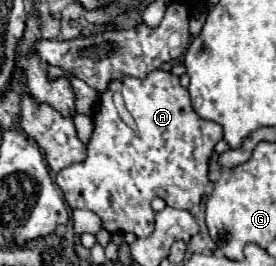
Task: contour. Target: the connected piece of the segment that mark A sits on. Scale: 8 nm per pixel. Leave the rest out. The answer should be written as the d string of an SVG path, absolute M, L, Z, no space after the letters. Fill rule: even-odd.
M155 70L145 78L131 78L123 76L119 80L113 80L105 92L97 92L99 108L93 116L95 128L91 134L91 140L87 144L87 158L79 164L71 164L69 168L63 168L55 182L63 190L65 202L71 208L85 208L95 212L103 220L103 228L107 232L133 232L135 236L151 236L155 228L155 212L151 210L153 198L163 198L167 206L191 210L195 204L201 202L201 198L207 194L211 180L209 180L209 160L215 152L215 144L223 140L223 128L217 122L203 120L197 116L197 112L191 106L189 90L181 86L179 76L163 70ZM113 90L123 94L123 102L127 112L133 118L133 126L125 124L119 116L115 104L113 104Z

